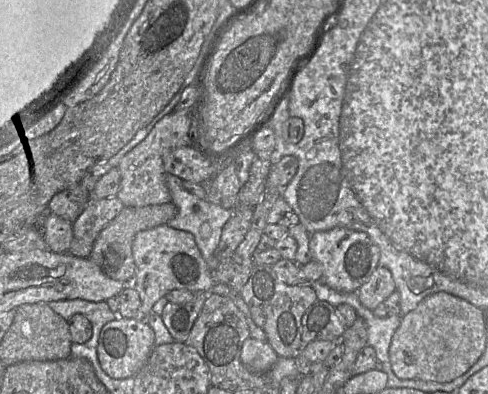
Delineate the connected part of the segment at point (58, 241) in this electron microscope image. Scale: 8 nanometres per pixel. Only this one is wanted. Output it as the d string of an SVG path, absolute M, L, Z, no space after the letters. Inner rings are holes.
M55 214L42 215L37 220L37 228L43 233L48 248L55 253L68 253L73 234L73 222L69 222Z

